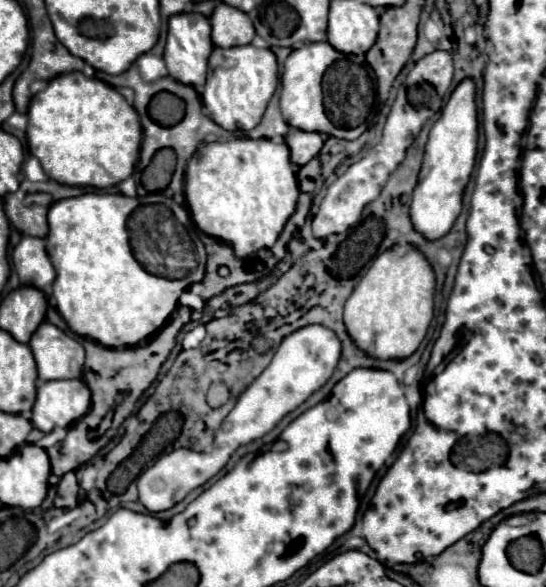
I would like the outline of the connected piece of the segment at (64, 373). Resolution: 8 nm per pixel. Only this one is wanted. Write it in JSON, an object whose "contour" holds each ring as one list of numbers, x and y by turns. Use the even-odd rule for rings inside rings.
{"contour":[[47,320,41,322,29,340,29,346,37,362,39,380,81,378,85,350,75,338,59,330,55,324]]}

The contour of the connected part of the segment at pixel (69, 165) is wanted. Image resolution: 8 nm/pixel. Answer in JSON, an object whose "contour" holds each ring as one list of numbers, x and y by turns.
{"contour":[[83,72,61,74,31,98,27,116,29,152,55,182,109,188,133,174,141,144,141,124,137,112,113,86,87,78]]}

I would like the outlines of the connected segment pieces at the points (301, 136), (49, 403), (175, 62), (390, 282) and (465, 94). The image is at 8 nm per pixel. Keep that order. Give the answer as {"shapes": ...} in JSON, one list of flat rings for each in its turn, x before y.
{"shapes":[[[289,128,285,142,291,148,293,164,297,164,297,166,305,166,323,148,323,136,321,134,305,132,305,130,297,130,297,128]],[[83,380,41,382,33,406,33,426,51,432,55,426,71,426,91,406,91,390]],[[177,14,169,18,169,36,165,44,165,64,169,70,169,76,175,78,181,84,201,88,205,86,205,76,207,76,207,58,213,50,211,42,211,26,209,20,203,14]],[[395,244,381,252,345,304,345,326,357,348,375,358,407,358,427,334,433,318,435,272,413,244]],[[465,78,453,90,449,102,443,108,441,118,429,132,425,146,425,160,419,172,419,184,413,192,411,222,417,232,429,240,445,236,463,208,463,192,471,178,477,158,477,104,475,104,475,82]]]}

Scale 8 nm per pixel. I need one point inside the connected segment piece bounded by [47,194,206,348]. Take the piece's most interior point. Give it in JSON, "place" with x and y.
{"place":[102,294]}

